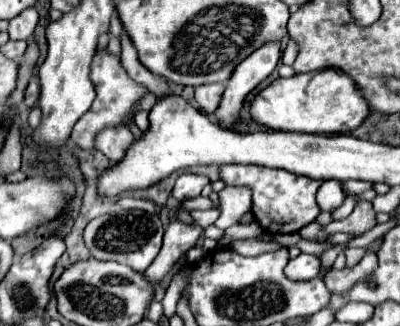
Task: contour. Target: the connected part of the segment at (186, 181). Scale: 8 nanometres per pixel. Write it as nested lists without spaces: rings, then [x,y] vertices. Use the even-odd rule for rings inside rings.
[[[184,173],[176,179],[176,185],[172,189],[172,197],[178,201],[184,199],[194,199],[200,195],[200,191],[204,189],[204,185],[208,185],[208,177],[202,175],[192,175],[192,173]]]

